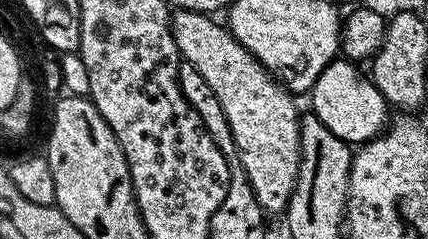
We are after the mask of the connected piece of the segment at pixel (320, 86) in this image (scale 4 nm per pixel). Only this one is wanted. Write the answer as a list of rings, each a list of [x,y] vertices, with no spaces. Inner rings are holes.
[[[344,58],[330,62],[321,72],[310,91],[313,115],[320,118],[324,126],[338,138],[351,145],[359,145],[374,139],[387,125],[390,114],[386,99],[374,83],[359,67]]]

